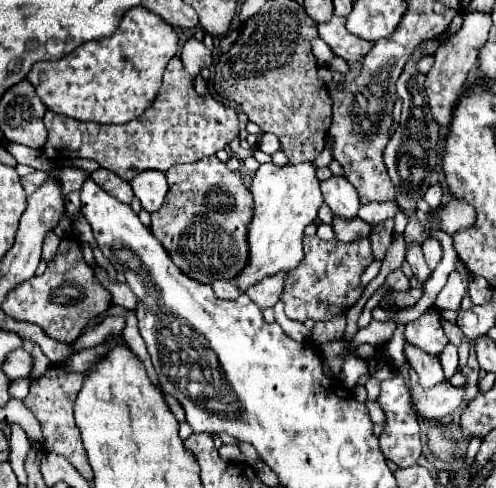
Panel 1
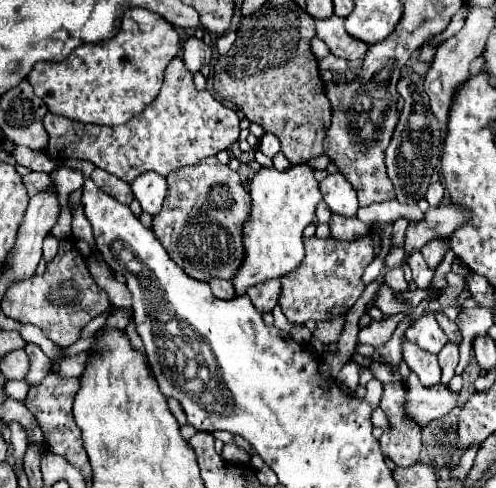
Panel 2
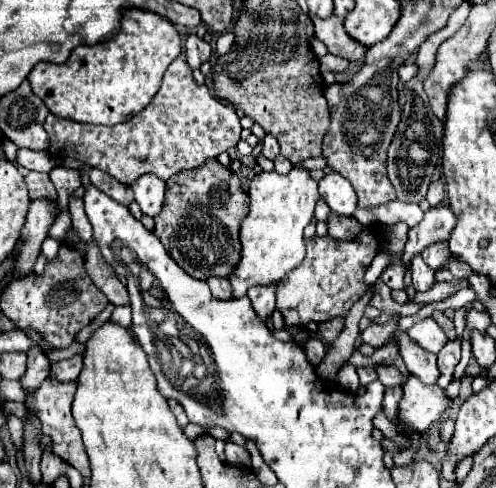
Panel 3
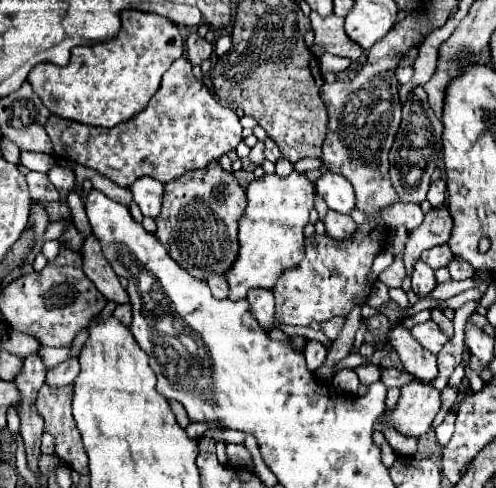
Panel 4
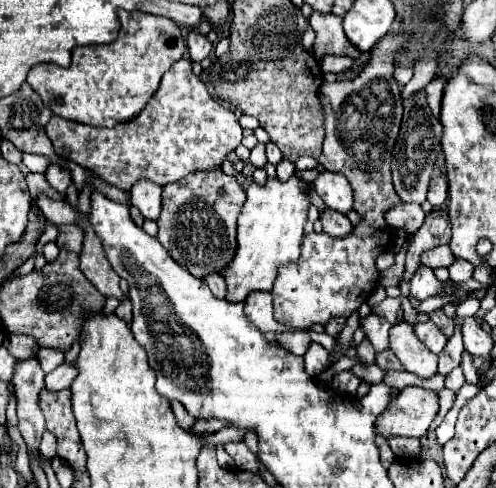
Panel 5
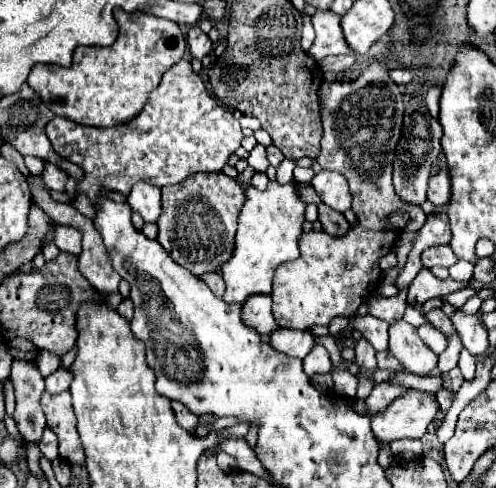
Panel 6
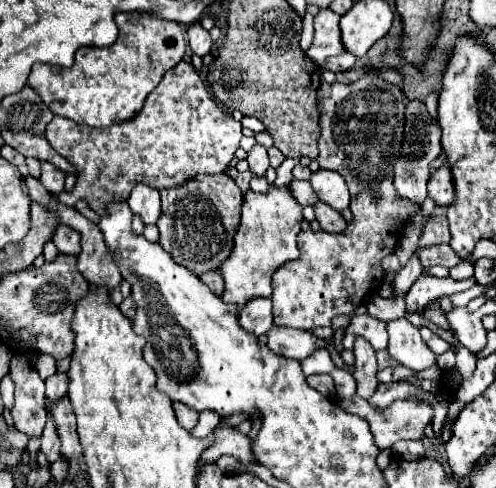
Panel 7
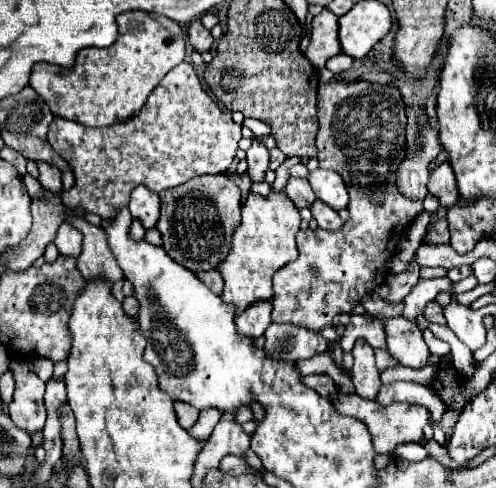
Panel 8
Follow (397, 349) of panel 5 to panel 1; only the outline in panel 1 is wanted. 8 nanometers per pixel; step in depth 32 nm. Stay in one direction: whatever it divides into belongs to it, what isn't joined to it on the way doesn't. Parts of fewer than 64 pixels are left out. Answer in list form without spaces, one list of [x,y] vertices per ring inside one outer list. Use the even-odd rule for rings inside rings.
[[[408,342],[404,344],[404,354],[406,354],[408,364],[420,376],[422,388],[432,388],[444,380],[444,372],[442,372],[442,366],[438,362],[438,356],[432,356],[432,354],[428,354],[428,352],[424,352]]]

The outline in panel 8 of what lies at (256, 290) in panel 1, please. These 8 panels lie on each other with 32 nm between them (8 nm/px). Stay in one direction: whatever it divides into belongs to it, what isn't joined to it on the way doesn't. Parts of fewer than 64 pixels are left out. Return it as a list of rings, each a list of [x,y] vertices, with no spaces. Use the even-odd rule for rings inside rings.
[[[260,302],[252,304],[252,308],[246,308],[238,318],[236,318],[236,328],[242,336],[248,336],[252,340],[260,338],[264,330],[270,326],[270,312],[272,304],[270,302]]]

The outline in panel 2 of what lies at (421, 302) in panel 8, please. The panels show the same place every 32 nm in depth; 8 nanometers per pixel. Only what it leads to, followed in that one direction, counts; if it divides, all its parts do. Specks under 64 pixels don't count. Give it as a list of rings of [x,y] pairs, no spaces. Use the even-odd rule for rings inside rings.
[[[414,252],[414,254],[408,258],[408,266],[410,266],[410,270],[412,270],[412,278],[414,278],[416,288],[420,288],[420,290],[428,290],[430,284],[432,284],[434,272],[426,266],[422,254],[420,254],[420,252]]]

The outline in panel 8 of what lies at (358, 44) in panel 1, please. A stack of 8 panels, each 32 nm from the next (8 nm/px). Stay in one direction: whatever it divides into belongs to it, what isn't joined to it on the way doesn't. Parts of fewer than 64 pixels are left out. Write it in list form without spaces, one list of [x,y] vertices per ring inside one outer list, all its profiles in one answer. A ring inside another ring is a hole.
[[[324,10],[312,18],[310,44],[304,50],[304,56],[308,56],[314,68],[322,68],[336,54],[340,54],[338,16],[334,16],[330,10]]]

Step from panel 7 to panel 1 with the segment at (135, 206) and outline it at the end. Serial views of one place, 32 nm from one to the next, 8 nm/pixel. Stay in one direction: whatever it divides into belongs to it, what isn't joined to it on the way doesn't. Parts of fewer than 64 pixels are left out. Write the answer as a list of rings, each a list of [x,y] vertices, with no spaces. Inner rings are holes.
[[[140,172],[140,176],[136,176],[132,182],[132,190],[134,190],[134,196],[142,202],[142,208],[146,212],[158,212],[164,198],[166,198],[166,192],[168,192],[168,184],[166,184],[166,176],[160,174],[160,172]]]

